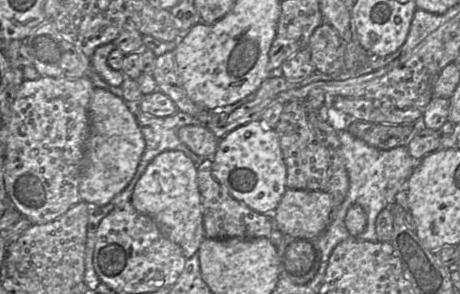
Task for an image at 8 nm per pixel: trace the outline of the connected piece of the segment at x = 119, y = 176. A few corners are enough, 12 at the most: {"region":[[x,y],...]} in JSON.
{"region":[[95,87],[81,201],[108,204],[145,150],[123,98]]}

